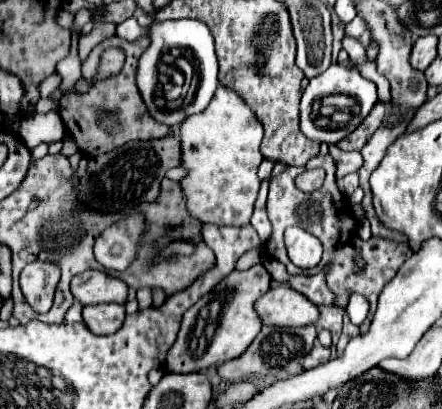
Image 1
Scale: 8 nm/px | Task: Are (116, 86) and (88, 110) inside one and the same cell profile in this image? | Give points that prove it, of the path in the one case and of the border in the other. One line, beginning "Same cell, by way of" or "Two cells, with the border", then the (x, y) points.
Same cell, by way of (107, 105)

